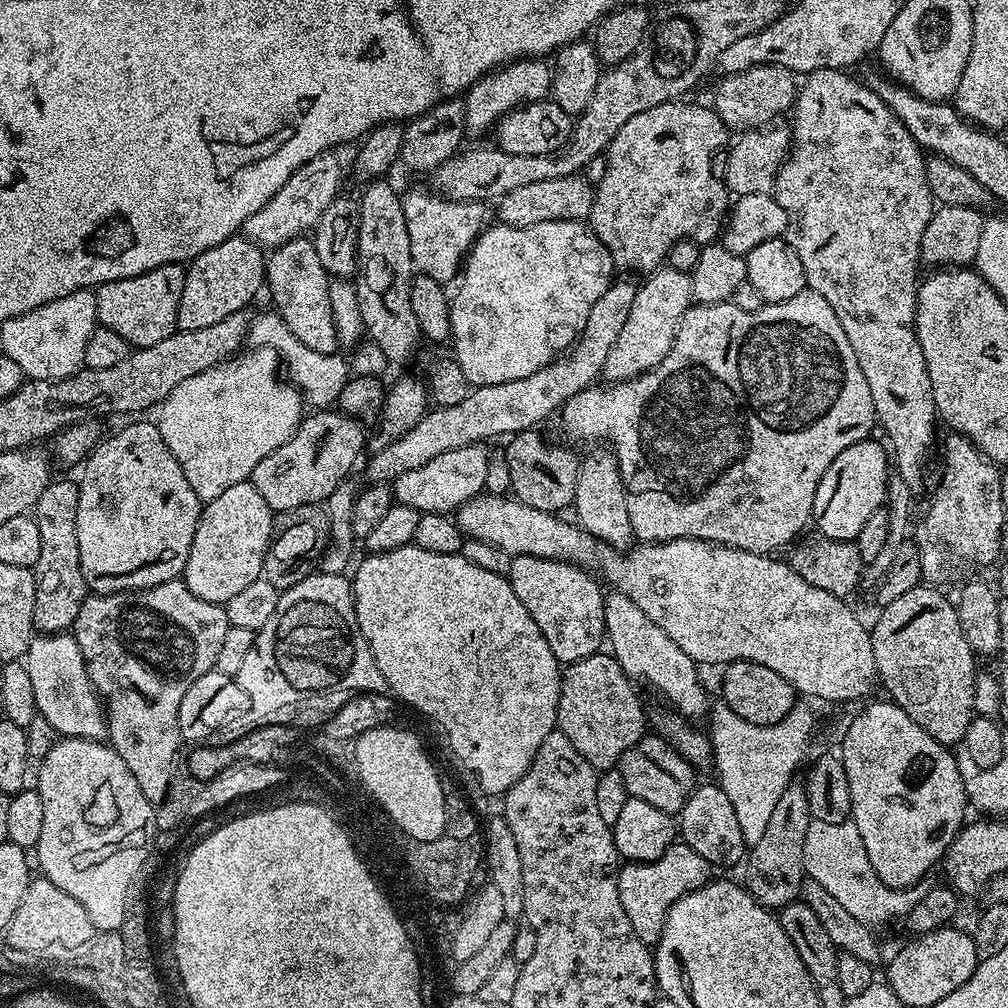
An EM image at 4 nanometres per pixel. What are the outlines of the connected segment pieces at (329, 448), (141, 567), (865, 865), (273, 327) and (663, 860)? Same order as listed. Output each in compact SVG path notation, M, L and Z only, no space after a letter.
M339 410L313 412L316 412L313 416L308 414L301 419L296 432L285 444L278 446L278 450L266 454L266 458L262 458L262 462L258 462L258 466L254 466L252 471L250 482L258 490L258 494L266 498L266 506L270 506L273 513L294 510L307 504L323 505L328 496L334 494L337 486L349 479L348 471L355 466L364 444L366 448L366 436L364 440L364 432L360 429L363 428L361 421L355 420L353 416L346 416Z
M148 418L137 419L140 420L137 424L126 425L125 428L118 429L113 436L105 435L100 443L88 453L82 464L84 477L79 477L78 480L80 486L78 494L78 550L82 558L82 578L86 578L89 593L97 596L105 596L115 592L139 592L142 588L153 588L167 580L177 579L183 573L186 558L190 558L194 530L200 521L202 501L198 498L198 494L194 494L190 482L186 482L186 474L182 474L182 466L178 466L178 458L174 458L170 446L166 446L159 427L153 421L151 424L150 421L144 419Z
M850 818L842 822L812 821L806 830L804 870L807 879L825 888L840 903L842 910L869 926L888 924L891 920L903 921L914 902L918 902L921 893L921 889L916 886L886 886L886 882L874 874L874 866L870 866L862 834L858 834L858 826Z
M267 310L261 316L257 315L252 321L252 329L248 331L247 343L252 346L267 346L275 348L280 353L287 379L299 388L301 396L312 406L332 406L337 403L342 394L342 386L350 378L350 364L336 352L319 352L310 350L310 346L302 346L294 334L286 326L286 322L275 311Z
M683 842L673 843L656 860L625 863L618 878L618 898L622 898L622 910L626 910L630 926L634 926L634 934L638 934L644 944L655 946L664 929L666 914L674 902L698 890L713 876L714 869L706 862L706 858L702 858L702 854L694 854L694 850L690 850L690 846Z

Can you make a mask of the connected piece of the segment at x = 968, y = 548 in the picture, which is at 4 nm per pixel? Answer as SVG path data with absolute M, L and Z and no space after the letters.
M948 434L942 444L943 440L938 448L940 464L944 467L940 472L940 481L928 500L928 509L920 525L917 523L914 528L914 539L922 558L922 574L924 580L933 586L944 586L947 580L971 568L995 565L1002 556L1000 535L1006 526L1001 469L962 435Z

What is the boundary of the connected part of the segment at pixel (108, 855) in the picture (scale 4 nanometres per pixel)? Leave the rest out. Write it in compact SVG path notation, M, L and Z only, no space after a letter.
M65 736L57 739L56 744L52 749L39 761L40 773L35 773L34 789L41 796L43 807L42 819L42 834L38 837L38 842L34 847L34 860L40 863L43 879L54 882L60 890L66 890L66 894L70 894L72 898L78 898L78 902L82 902L82 906L86 906L86 914L90 914L90 900L98 900L98 888L120 888L120 884L124 886L124 880L128 884L129 877L140 863L140 856L144 856L142 849L145 844L148 844L149 838L152 837L153 827L156 822L156 808L146 798L146 794L142 794L142 789L139 788L137 780L134 779L134 774L130 774L130 769L126 767L126 762L122 762L122 758L118 758L118 754L112 745L99 740L91 740L88 737L72 737Z

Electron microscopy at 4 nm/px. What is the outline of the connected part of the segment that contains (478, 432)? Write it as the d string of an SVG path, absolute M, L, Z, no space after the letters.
M620 280L609 284L608 289L590 306L590 314L586 317L586 326L580 335L576 338L576 343L568 349L567 352L559 355L545 366L534 370L534 374L526 374L526 378L514 378L514 382L498 382L497 384L482 384L473 387L469 391L464 401L458 402L455 406L446 406L445 408L433 407L424 413L424 416L414 426L414 430L406 430L397 440L389 440L384 447L375 453L376 457L372 460L372 465L368 468L368 484L388 484L394 482L406 470L414 470L417 466L426 466L430 458L438 458L438 454L446 454L446 450L458 450L458 446L467 444L478 444L488 442L491 436L511 437L518 432L533 431L543 420L548 420L559 413L563 406L574 394L582 390L593 387L601 379L604 367L606 366L606 357L614 346L618 334L622 331L622 325L626 323L626 318L630 314L630 306L634 306L634 294L636 293L637 281Z

